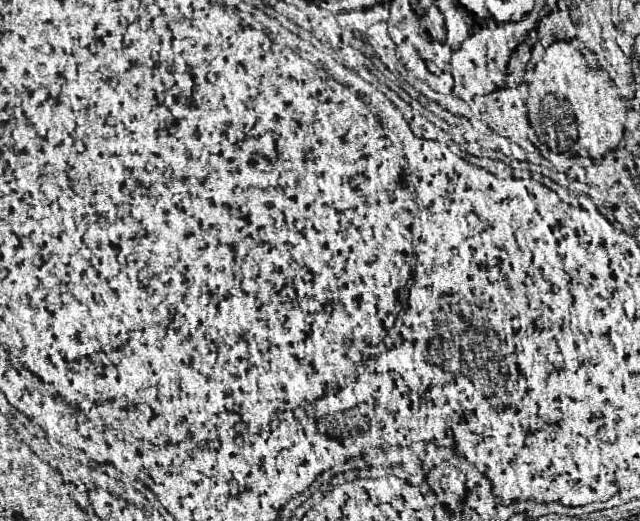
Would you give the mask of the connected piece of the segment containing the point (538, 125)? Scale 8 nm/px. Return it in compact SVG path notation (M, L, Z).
M553 41L535 63L535 69L529 77L529 123L537 137L549 149L557 149L561 153L581 155L581 157L603 157L609 151L617 149L623 139L623 105L613 87L605 85L598 77L598 72L587 66L580 49L569 41Z

